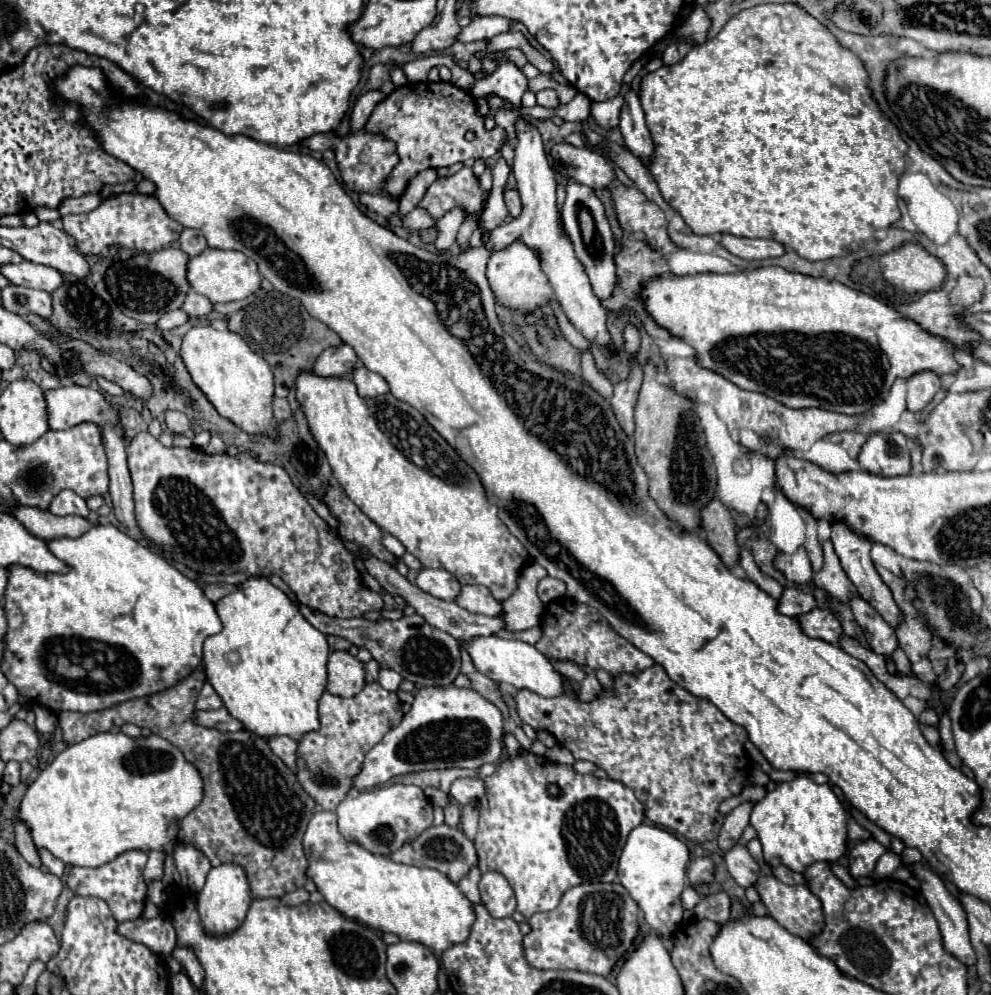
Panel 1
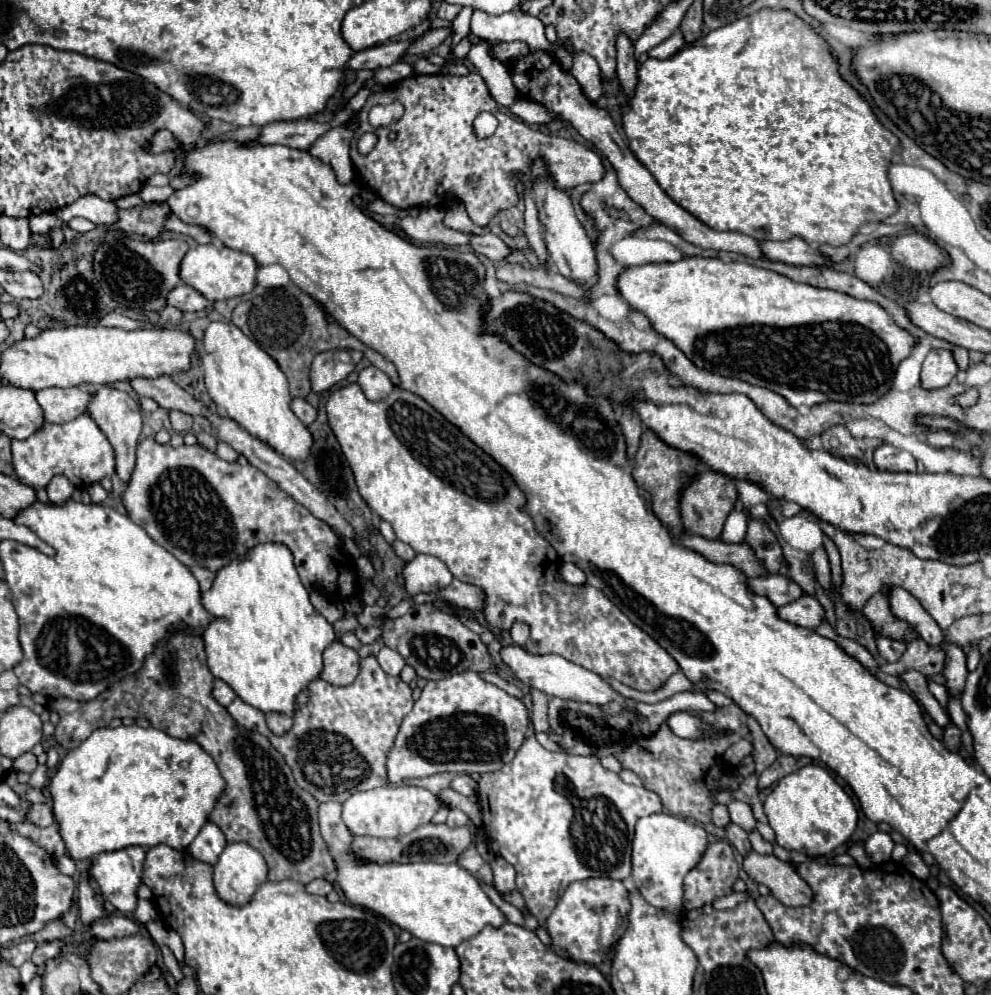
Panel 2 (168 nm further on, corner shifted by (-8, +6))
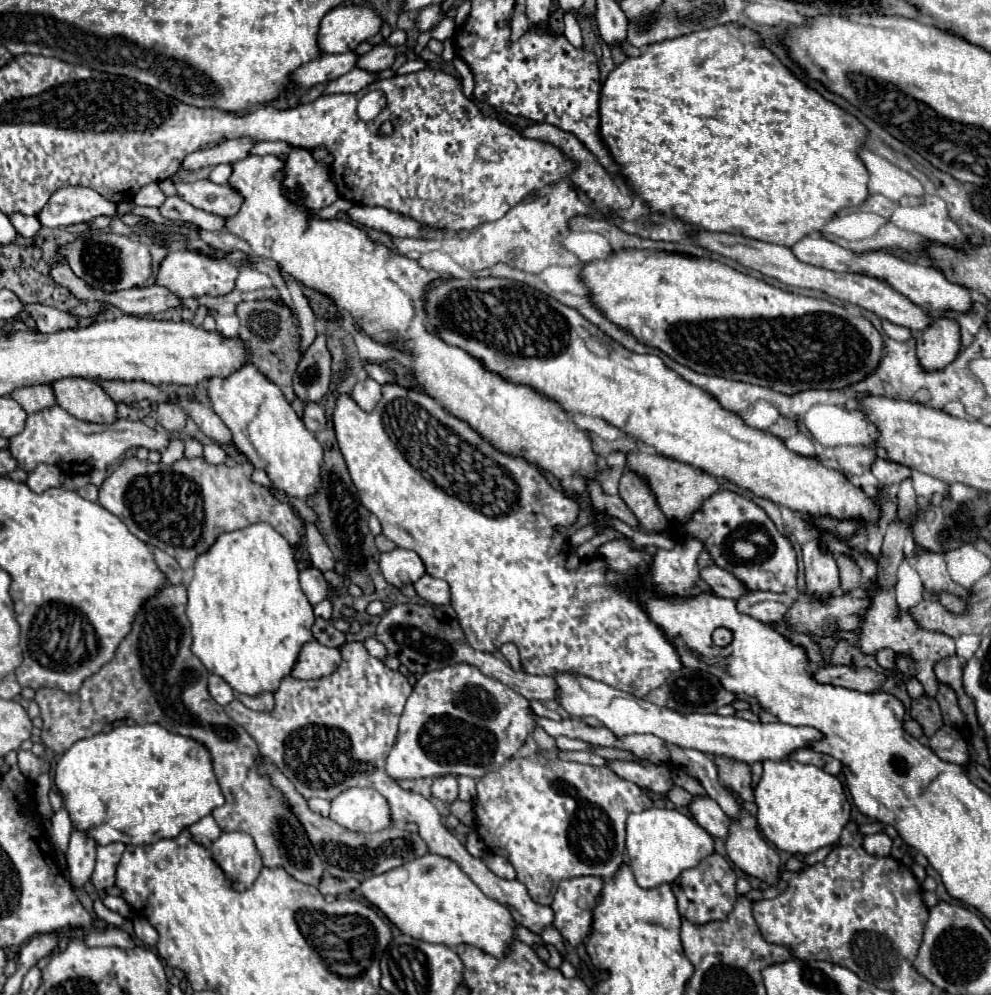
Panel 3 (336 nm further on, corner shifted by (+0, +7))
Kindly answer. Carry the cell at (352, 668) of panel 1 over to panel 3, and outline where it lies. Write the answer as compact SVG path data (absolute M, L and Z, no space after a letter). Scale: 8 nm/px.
M309 641L303 645L297 663L291 671L291 677L297 679L315 679L333 673L339 667L341 653L339 649L325 647L319 641Z

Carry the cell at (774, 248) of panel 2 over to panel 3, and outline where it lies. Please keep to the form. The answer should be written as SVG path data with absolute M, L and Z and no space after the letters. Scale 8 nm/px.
M805 237L791 251L795 253L795 257L799 261L815 265L815 267L823 267L823 269L831 269L831 271L839 271L839 273L861 273L861 275L883 279L897 293L905 295L915 305L919 305L919 307L923 307L927 311L953 309L953 311L965 313L965 311L971 309L971 293L969 293L969 289L963 289L961 285L955 285L955 283L947 281L947 277L943 277L943 273L933 269L933 267L921 267L917 263L909 263L909 261L893 257L891 253L885 253L885 251L855 253L855 251L839 247L837 243L833 243L833 241L825 239L825 237L817 237L817 239Z

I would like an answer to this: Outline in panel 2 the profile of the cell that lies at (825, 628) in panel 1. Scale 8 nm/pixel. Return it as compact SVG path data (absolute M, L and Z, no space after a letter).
M803 596L803 598L799 598L787 606L781 606L777 610L783 620L789 620L791 624L811 628L811 630L821 626L821 622L825 620L825 610L813 596Z

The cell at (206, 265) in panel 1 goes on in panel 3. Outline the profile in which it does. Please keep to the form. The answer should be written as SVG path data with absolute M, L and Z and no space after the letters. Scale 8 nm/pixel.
M181 249L181 251L169 251L167 257L161 261L155 285L169 289L179 299L187 299L201 295L227 295L235 287L235 277L237 277L237 267L229 263L225 257L213 259L191 249Z

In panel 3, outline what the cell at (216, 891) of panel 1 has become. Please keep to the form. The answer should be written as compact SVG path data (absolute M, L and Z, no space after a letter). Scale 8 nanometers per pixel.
M221 833L221 837L213 841L211 851L239 891L251 887L263 869L261 853L249 833Z

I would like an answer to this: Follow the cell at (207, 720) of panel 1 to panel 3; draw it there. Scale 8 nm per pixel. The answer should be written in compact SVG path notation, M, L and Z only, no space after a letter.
M343 643L341 665L327 677L301 681L291 675L281 679L279 689L273 693L273 711L251 711L241 701L231 701L225 707L227 715L237 721L255 739L259 751L275 763L283 775L299 789L305 799L321 797L335 799L341 791L355 785L369 785L377 789L391 807L391 819L399 825L417 823L419 835L427 843L429 851L441 857L449 857L461 865L461 869L479 885L479 889L507 905L515 921L529 931L541 933L553 923L553 909L541 905L529 897L527 887L513 879L495 877L481 859L475 859L459 843L459 839L441 823L435 805L413 791L405 791L385 773L385 759L395 745L397 723L411 695L413 687L399 671L391 671L371 657L361 643Z

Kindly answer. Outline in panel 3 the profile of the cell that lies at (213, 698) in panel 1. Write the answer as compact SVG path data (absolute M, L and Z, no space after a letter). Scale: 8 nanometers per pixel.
M209 675L209 693L219 705L227 705L235 699L231 685L225 679L221 679L219 675Z

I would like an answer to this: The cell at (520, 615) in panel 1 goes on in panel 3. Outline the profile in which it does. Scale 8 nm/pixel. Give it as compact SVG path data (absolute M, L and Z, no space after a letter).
M505 643L503 647L501 647L501 653L509 659L509 663L511 663L511 667L515 669L515 671L519 671L521 669L521 661L519 661L519 651L517 651L517 647L513 645L513 643Z

